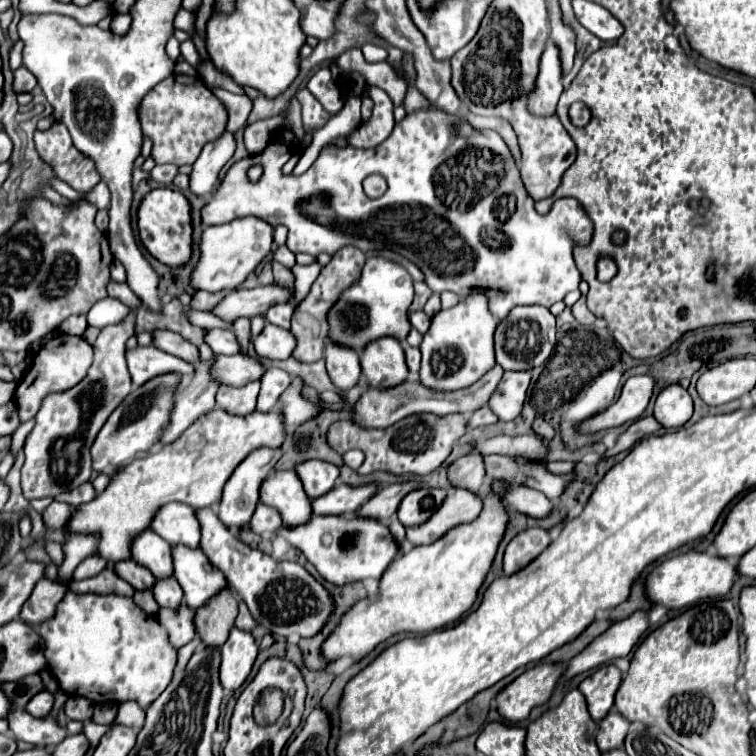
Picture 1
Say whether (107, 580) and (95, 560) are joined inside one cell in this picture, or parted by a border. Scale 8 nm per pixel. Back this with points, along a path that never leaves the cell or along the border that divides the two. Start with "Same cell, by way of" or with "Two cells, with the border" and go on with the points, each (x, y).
Two cells, with the border (73, 580), (83, 581), (84, 579), (91, 579), (92, 577), (98, 575), (98, 573), (101, 573), (109, 564)

